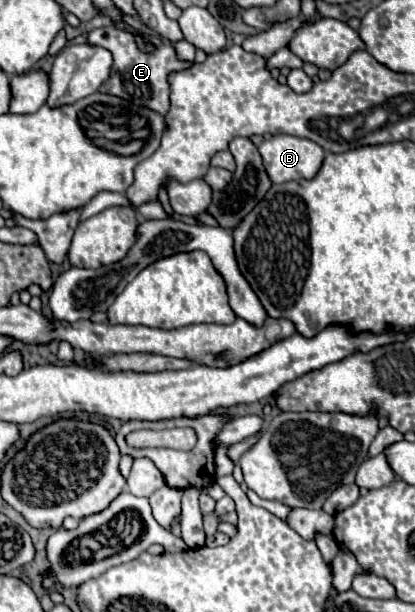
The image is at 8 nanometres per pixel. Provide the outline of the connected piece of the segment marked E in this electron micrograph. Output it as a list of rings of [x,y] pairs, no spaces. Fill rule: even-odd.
[[[105,26],[105,28],[95,28],[87,34],[87,44],[95,46],[99,44],[101,48],[109,50],[113,54],[113,68],[111,68],[111,76],[105,84],[101,84],[99,92],[105,94],[113,94],[119,96],[123,100],[129,100],[137,106],[145,106],[151,108],[155,112],[167,114],[171,108],[171,88],[169,88],[169,74],[173,72],[181,72],[193,66],[193,62],[185,62],[177,58],[177,52],[173,48],[173,44],[165,44],[161,42],[159,36],[149,36],[145,34],[145,42],[153,46],[151,52],[145,52],[137,46],[137,32],[125,32],[125,30],[117,30],[115,26]]]

